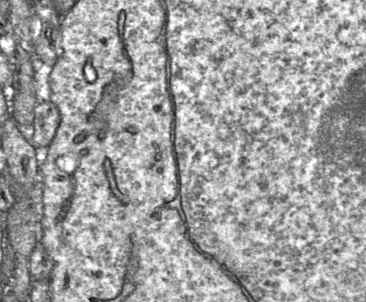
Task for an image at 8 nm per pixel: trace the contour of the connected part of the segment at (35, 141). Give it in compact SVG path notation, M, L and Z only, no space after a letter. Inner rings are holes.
M38 100L34 108L31 143L35 148L46 148L55 137L60 124L60 113L51 100Z

